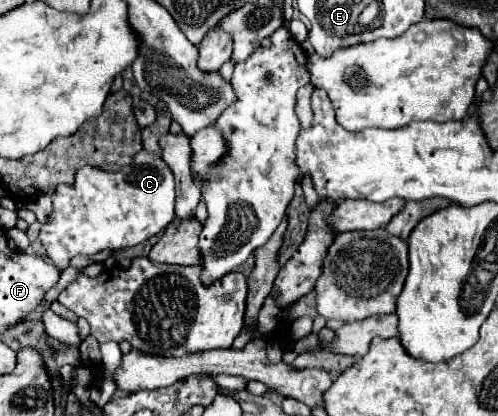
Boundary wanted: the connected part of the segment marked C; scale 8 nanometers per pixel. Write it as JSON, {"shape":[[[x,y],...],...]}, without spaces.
{"shape":[[[140,150],[134,156],[134,162],[120,172],[104,172],[100,168],[84,166],[76,174],[74,186],[58,186],[56,194],[52,196],[54,214],[48,224],[42,226],[40,242],[48,252],[48,258],[56,264],[58,270],[68,268],[68,262],[76,254],[94,256],[102,250],[124,250],[146,242],[148,238],[166,230],[166,226],[174,220],[174,174],[166,166],[160,154],[150,154]]]}

